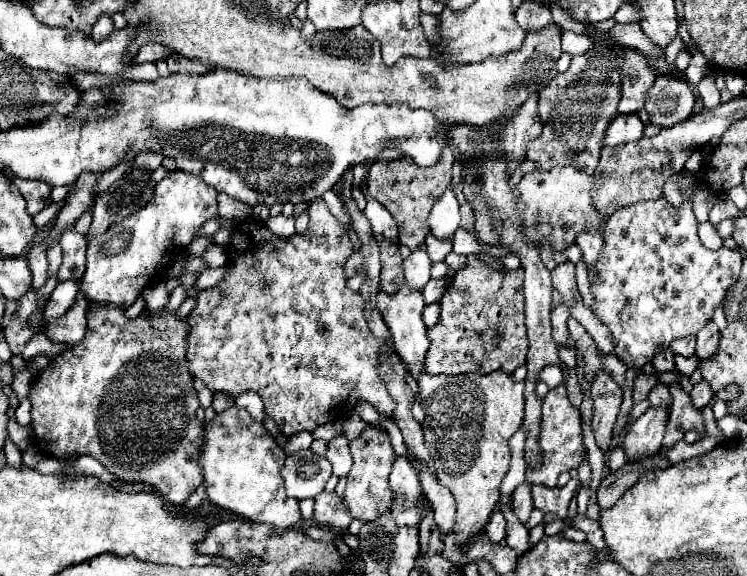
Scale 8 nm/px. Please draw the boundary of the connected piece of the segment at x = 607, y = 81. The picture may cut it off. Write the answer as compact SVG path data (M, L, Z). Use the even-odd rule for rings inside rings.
M594 36L594 46L586 52L586 54L580 54L580 56L574 56L572 58L572 64L568 68L568 72L564 74L558 74L542 92L540 92L540 116L544 116L544 132L540 134L540 138L536 138L532 144L528 144L528 160L532 160L536 164L536 170L540 172L548 172L552 170L554 166L574 166L576 170L582 170L586 174L594 174L596 166L598 166L598 160L600 160L600 146L602 146L602 138L604 138L604 132L610 124L610 120L618 114L618 100L620 100L620 74L616 74L616 52L612 50L614 42L602 42L602 36Z

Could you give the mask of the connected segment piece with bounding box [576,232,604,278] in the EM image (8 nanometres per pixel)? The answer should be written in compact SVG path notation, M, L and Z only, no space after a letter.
M580 232L576 236L576 244L580 246L584 260L588 264L588 276L592 278L592 264L596 264L596 256L600 256L600 248L604 248L604 240L600 232Z

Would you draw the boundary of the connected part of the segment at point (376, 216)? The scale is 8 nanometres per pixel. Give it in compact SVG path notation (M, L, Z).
M362 186L366 198L368 198L368 204L366 204L366 210L364 210L364 216L370 220L372 224L372 234L376 238L384 238L384 240L390 240L390 242L396 242L398 244L398 226L394 222L394 218L388 214L388 210L384 206L380 206L368 192L366 192L366 186Z

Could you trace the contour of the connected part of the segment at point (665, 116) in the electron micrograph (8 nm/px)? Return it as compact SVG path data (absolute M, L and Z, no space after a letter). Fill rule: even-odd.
M668 75L667 86L666 98L662 96L662 90L658 90L656 86L652 87L644 105L648 110L650 122L660 128L668 128L690 118L694 114L696 104L694 92L690 90L685 80Z

